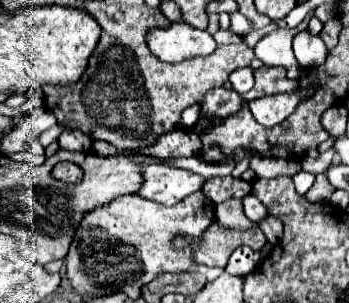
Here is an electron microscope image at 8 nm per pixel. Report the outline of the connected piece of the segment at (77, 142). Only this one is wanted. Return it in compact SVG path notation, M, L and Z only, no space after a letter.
M67 129L59 135L57 143L61 149L67 149L67 151L89 151L93 145L93 141L81 131L67 131Z

